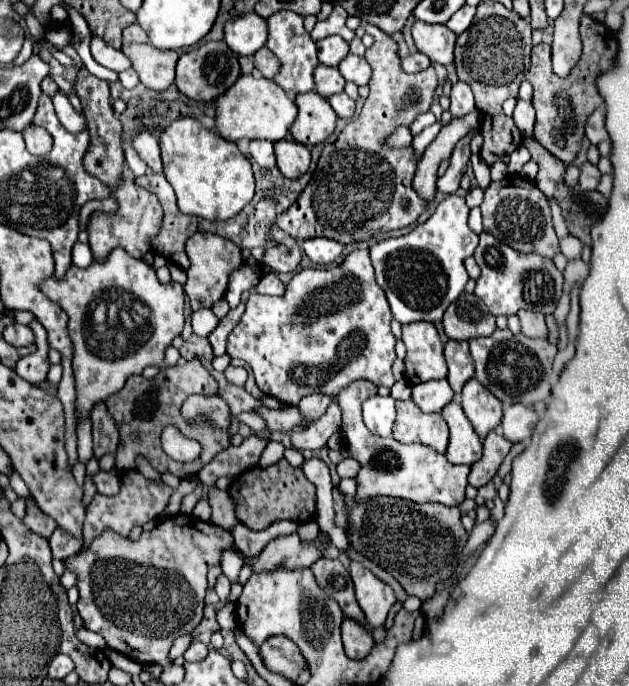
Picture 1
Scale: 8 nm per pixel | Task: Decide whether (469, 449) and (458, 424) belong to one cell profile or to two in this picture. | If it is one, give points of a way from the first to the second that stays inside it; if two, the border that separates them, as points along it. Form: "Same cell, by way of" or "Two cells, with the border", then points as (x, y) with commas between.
Same cell, by way of (457, 440)

